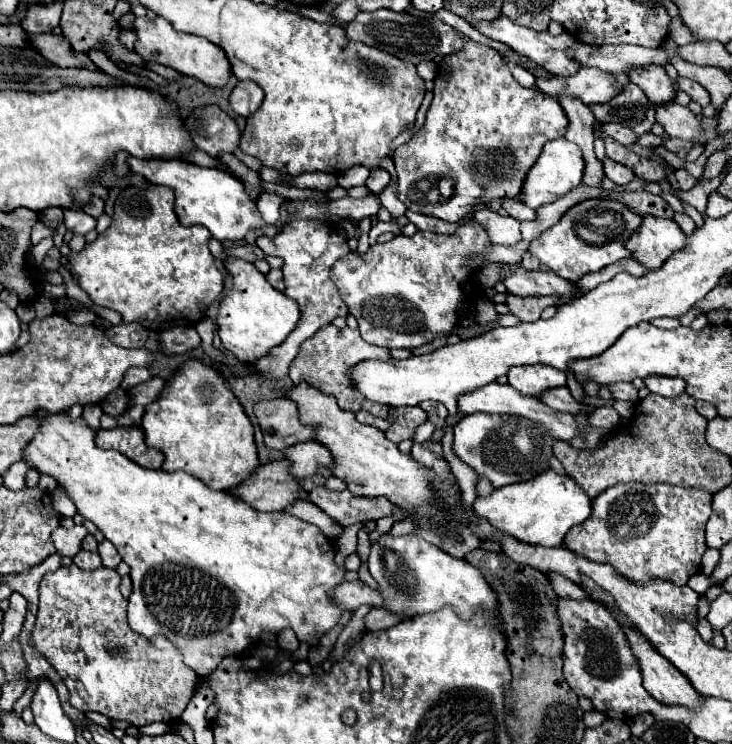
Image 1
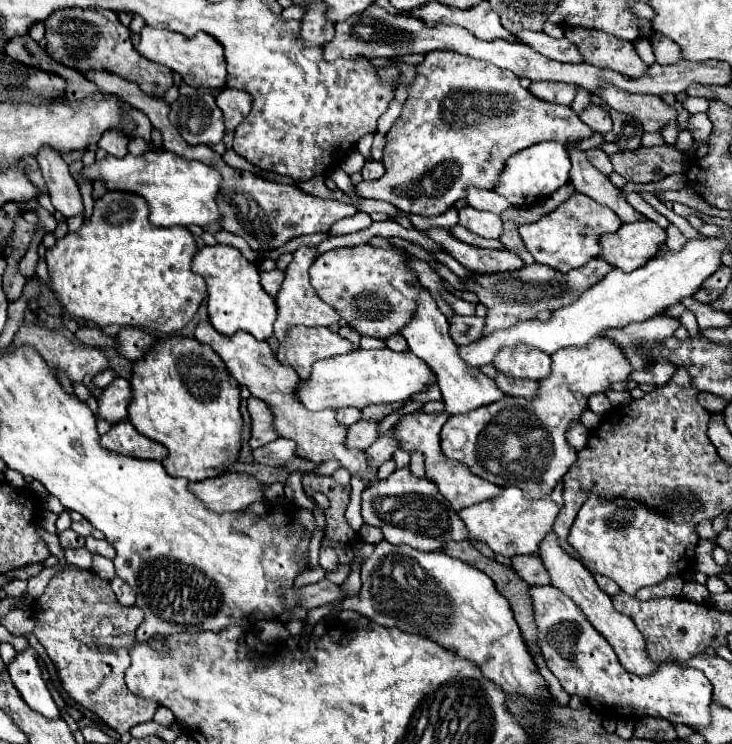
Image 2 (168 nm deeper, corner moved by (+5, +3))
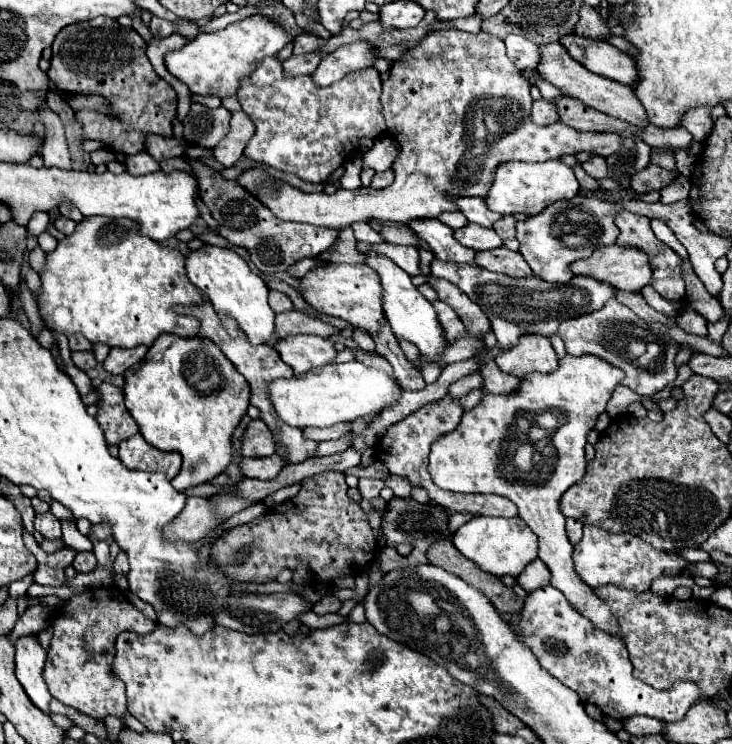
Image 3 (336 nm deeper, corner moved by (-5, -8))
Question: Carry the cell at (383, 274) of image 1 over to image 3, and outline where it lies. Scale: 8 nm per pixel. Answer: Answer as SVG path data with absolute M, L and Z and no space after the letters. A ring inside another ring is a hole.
M324 263L300 279L300 289L308 305L322 313L340 317L352 327L360 327L366 333L378 333L382 327L382 283L378 279L378 273L366 263Z

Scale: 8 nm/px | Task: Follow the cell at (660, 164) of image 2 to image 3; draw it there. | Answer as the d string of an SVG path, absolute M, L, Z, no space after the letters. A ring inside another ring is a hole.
M648 165L646 169L638 171L636 175L632 175L630 179L630 187L636 191L636 193L650 193L650 191L660 191L664 189L666 185L670 185L672 181L676 181L680 173L678 171L668 171L668 169L662 169L658 165Z

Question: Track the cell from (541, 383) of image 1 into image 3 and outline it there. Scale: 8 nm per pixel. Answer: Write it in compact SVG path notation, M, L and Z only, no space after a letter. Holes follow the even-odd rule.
M524 335L518 347L502 353L496 359L496 365L514 377L528 377L530 373L552 373L558 369L556 351L550 345L548 337L542 335Z

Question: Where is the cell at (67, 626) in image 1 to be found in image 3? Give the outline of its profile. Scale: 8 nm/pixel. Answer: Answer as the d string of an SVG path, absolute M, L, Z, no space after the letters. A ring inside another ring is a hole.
M102 587L100 591L88 591L76 595L66 603L52 621L52 643L44 667L46 685L54 699L64 705L82 711L84 715L104 721L108 715L124 721L128 715L126 707L126 685L112 673L112 661L116 655L116 637L122 631L134 631L138 635L148 635L156 629L156 621L146 619L138 609L134 609L126 595L116 587Z

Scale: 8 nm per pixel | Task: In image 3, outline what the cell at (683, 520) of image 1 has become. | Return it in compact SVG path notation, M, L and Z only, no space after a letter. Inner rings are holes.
M584 525L584 537L574 547L572 557L574 557L576 573L590 587L616 585L620 589L628 589L628 591L636 591L636 593L648 591L654 579L658 579L662 575L674 577L684 567L688 567L688 561L676 551L660 551L636 535L612 533L602 527L596 527L596 525Z

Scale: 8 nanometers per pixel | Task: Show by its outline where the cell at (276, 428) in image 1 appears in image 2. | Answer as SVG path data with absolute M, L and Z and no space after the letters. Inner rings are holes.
M250 398L248 400L248 412L252 418L252 434L250 434L248 444L252 448L260 448L260 446L278 438L276 430L272 428L272 412L264 402L260 402L258 398Z

